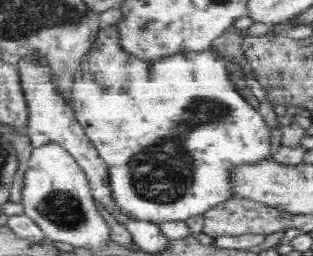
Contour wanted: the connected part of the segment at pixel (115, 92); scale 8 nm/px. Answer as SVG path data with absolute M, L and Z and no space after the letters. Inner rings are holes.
M117 25L106 28L101 33L99 40L96 41L88 52L78 61L77 67L73 72L72 86L69 92L69 99L75 112L75 117L83 126L86 135L96 147L101 162L107 168L107 190L113 208L126 220L132 223L146 223L148 225L160 226L166 222L185 222L190 218L205 216L212 208L220 207L220 204L228 202L237 196L238 185L234 181L236 168L242 166L256 166L270 158L274 152L272 146L272 132L264 122L258 110L252 107L240 93L236 92L228 72L228 62L214 49L206 49L200 52L179 52L172 53L159 59L142 59L124 49L122 45L123 33Z

